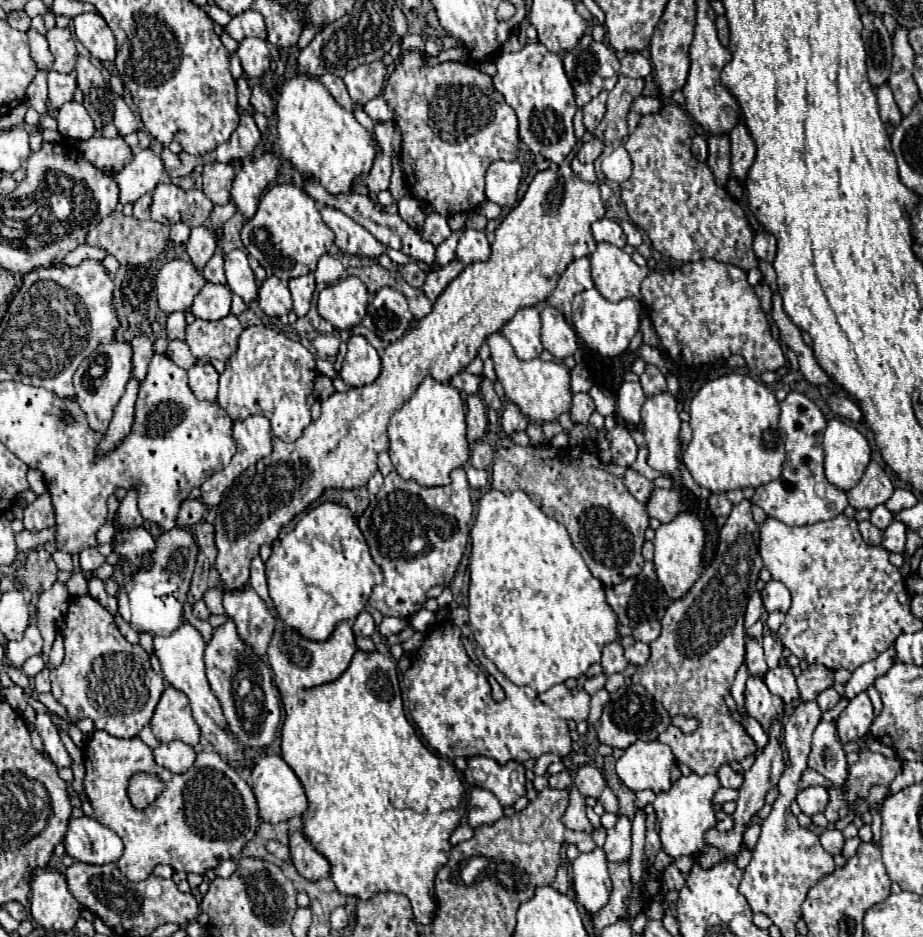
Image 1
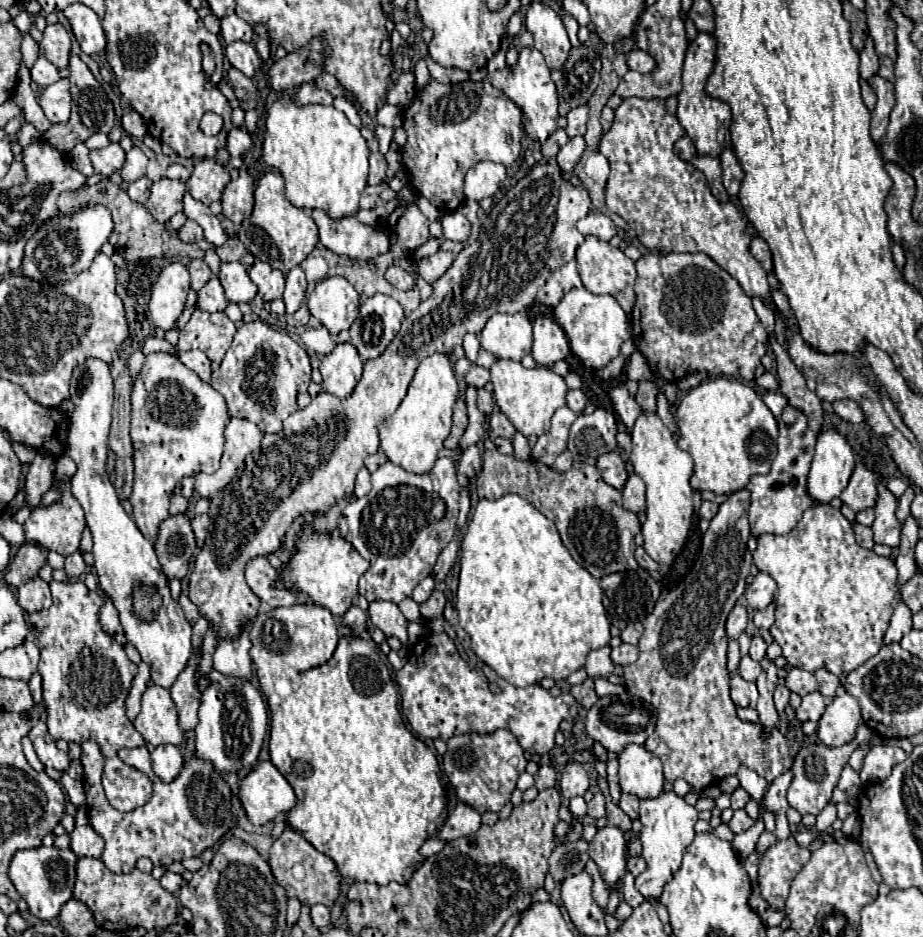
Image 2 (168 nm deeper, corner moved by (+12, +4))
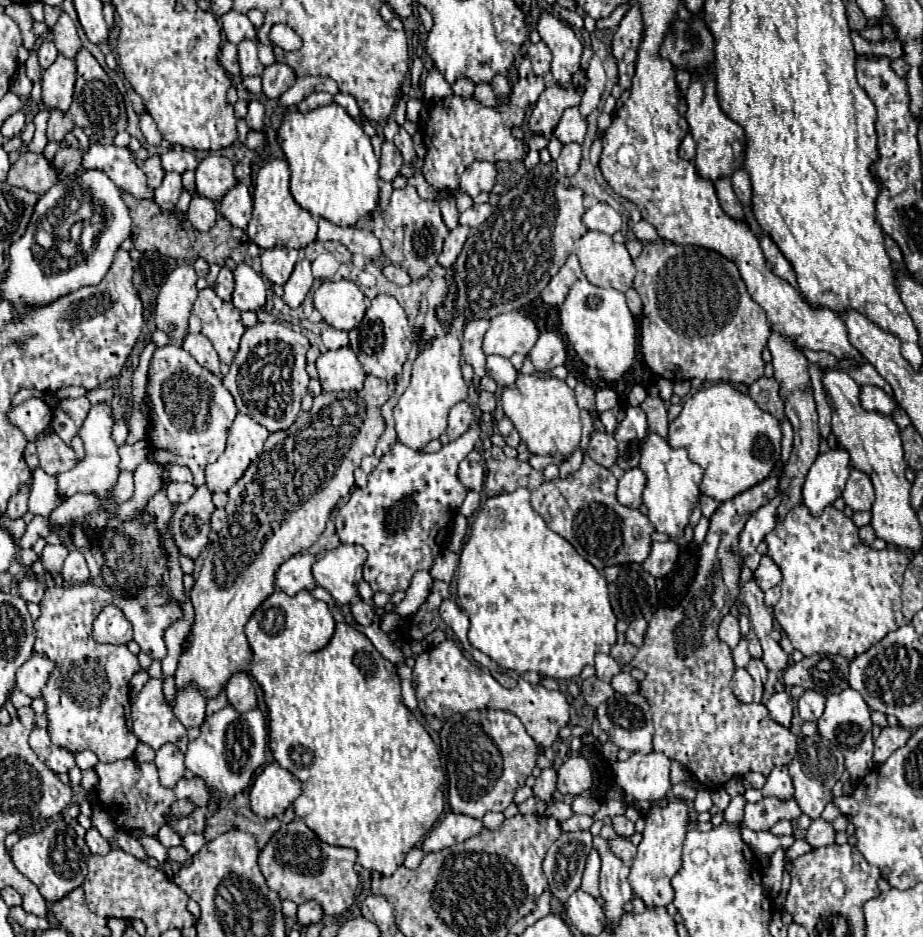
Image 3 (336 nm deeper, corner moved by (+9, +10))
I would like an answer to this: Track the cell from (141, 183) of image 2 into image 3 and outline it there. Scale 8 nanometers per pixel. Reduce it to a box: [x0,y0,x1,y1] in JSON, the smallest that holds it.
[142,155,164,189]

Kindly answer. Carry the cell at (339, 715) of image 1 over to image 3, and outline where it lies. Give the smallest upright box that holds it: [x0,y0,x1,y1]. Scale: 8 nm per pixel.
[246,589,445,875]

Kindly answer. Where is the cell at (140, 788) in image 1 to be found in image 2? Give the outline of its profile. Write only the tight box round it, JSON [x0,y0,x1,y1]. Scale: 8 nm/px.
[31,581,151,811]

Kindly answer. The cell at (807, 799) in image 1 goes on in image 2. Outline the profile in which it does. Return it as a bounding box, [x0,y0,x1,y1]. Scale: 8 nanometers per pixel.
[787,723,873,815]

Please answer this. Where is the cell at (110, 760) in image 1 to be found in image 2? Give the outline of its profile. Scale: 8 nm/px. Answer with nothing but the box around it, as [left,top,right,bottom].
[81,739,241,873]

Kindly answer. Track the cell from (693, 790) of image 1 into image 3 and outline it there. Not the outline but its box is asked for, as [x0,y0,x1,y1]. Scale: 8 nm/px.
[628,799,688,907]

